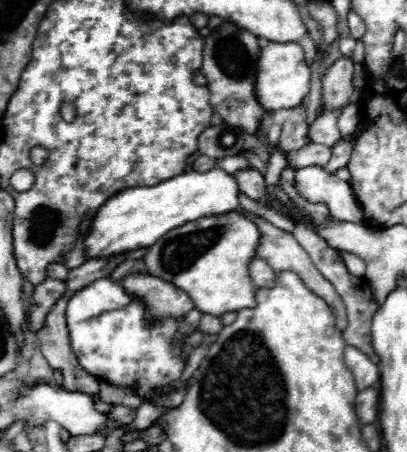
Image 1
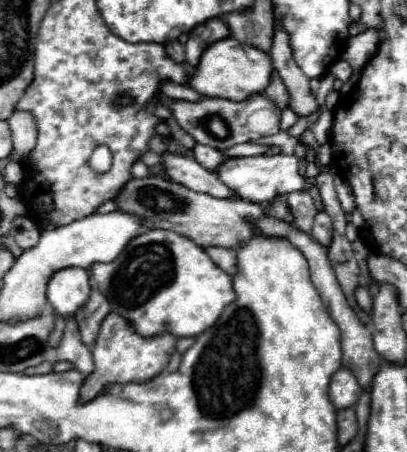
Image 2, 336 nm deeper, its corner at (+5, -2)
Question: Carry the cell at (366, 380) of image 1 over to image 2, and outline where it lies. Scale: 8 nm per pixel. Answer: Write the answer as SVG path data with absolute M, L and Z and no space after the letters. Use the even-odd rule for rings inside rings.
M341 368L331 376L329 398L337 410L355 406L355 402L359 400L359 394L361 394L361 386L347 368Z

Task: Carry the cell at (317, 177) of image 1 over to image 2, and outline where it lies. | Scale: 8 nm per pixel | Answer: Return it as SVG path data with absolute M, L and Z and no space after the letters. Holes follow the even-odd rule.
M285 154L227 158L223 164L219 164L215 174L223 180L223 184L227 184L227 188L231 188L231 192L235 192L237 198L249 200L255 204L265 204L277 194L289 194L305 188L305 178L299 172L299 162L301 162L299 158L285 156Z

